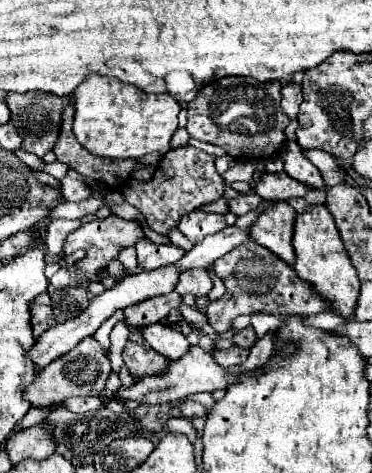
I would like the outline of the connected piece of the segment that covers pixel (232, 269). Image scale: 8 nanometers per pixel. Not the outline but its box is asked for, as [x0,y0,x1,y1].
[208,238,330,334]

